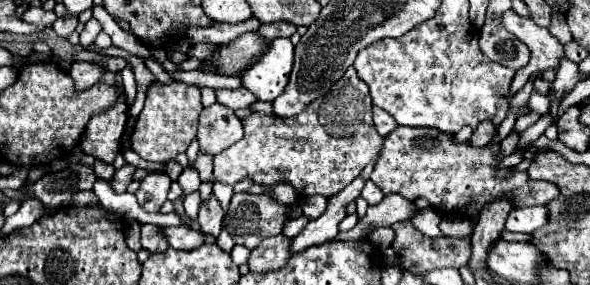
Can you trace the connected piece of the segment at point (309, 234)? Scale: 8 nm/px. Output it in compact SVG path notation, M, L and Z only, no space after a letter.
M357 177L343 191L329 197L327 211L319 219L309 221L307 227L297 237L293 237L291 249L295 253L299 253L299 251L303 251L303 249L307 249L311 245L321 245L321 243L327 243L327 241L335 239L337 233L339 233L339 223L347 217L345 209L361 193L363 183L365 183L365 179Z

